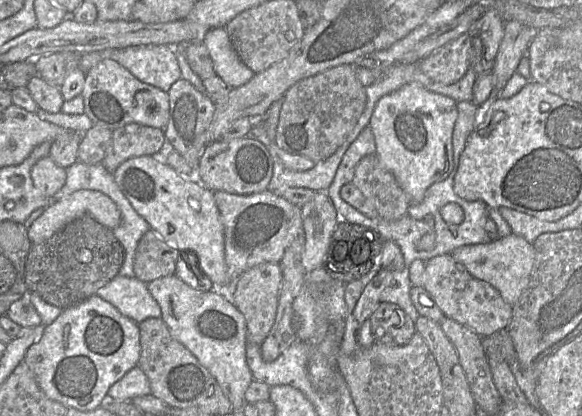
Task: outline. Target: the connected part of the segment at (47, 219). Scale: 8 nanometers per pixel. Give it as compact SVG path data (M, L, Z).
M82 189L52 202L28 229L32 244L39 244L52 237L70 222L91 217L113 230L122 221L118 206L104 193Z

